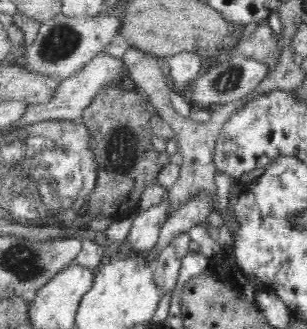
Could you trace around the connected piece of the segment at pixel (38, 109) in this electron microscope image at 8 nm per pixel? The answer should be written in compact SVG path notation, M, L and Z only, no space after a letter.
M102 53L100 56L90 60L78 74L63 80L56 90L56 96L52 96L52 100L46 104L30 104L26 114L20 118L16 124L25 125L26 123L35 123L43 120L73 120L81 121L84 109L90 106L90 102L94 100L98 89L104 86L115 85L115 81L127 75L126 66L124 66L124 58L116 58L116 56Z

